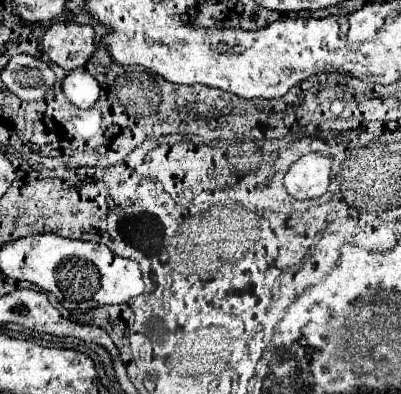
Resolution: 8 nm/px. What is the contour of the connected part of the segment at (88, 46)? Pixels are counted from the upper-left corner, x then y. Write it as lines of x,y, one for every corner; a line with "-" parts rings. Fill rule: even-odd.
56,22
46,30
42,48
54,64
72,72
90,60
94,52
94,30
88,24

